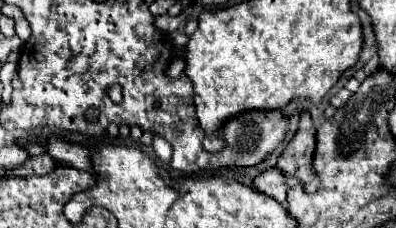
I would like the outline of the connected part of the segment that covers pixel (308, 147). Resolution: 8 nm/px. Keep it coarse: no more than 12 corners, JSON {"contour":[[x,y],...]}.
{"contour":[[301,113],[299,131],[277,169],[297,177],[307,193],[319,187],[313,171],[317,127]]}

